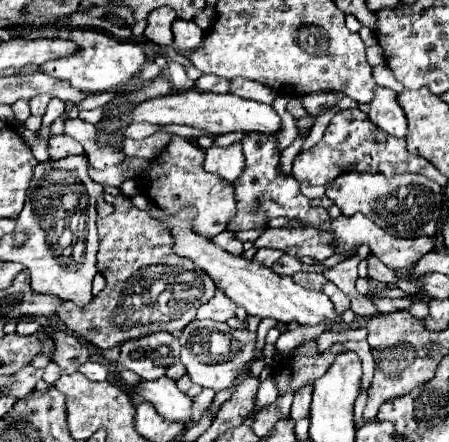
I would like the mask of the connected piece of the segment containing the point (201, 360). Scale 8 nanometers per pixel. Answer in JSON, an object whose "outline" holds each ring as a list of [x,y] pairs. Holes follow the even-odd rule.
{"outline":[[[193,320],[179,336],[181,342],[181,362],[187,368],[187,374],[191,376],[191,380],[203,388],[211,388],[215,392],[219,390],[227,390],[233,386],[235,378],[239,374],[243,374],[249,364],[253,362],[255,354],[257,354],[257,334],[249,332],[249,330],[235,330],[231,326],[227,326],[225,322],[213,322],[213,320]],[[219,332],[223,336],[229,336],[231,342],[237,344],[237,350],[233,356],[229,358],[221,358],[217,354],[211,352],[211,334]]]}

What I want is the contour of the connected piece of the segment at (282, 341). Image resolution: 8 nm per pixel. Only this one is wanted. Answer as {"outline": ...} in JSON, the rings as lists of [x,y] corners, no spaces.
{"outline":[[[320,324],[315,327],[300,325],[293,331],[282,333],[275,343],[275,348],[279,352],[292,350],[306,341],[316,340],[326,330],[328,330],[328,324]]]}

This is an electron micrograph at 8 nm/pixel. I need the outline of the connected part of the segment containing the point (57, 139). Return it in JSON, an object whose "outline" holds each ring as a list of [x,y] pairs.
{"outline":[[[51,136],[51,140],[49,140],[49,158],[51,160],[61,160],[61,158],[67,158],[67,156],[71,156],[71,154],[77,154],[77,156],[85,156],[85,150],[83,150],[83,146],[77,142],[77,140],[73,140],[73,138],[69,138],[69,136]]]}

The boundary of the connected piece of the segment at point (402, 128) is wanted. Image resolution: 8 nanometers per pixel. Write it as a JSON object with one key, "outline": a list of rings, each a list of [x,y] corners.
{"outline":[[[381,86],[375,88],[373,100],[369,102],[369,120],[391,136],[405,138],[407,134],[405,112],[397,102],[397,92],[389,88],[381,88]]]}

